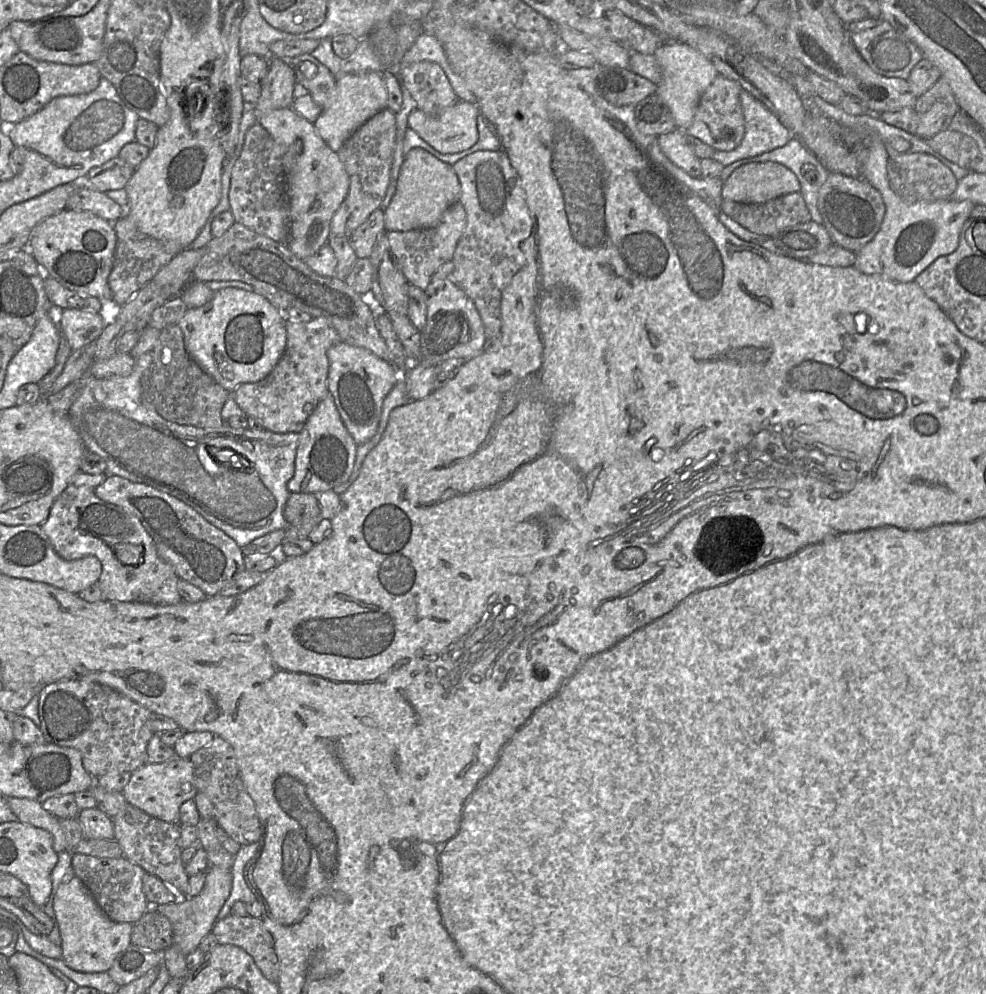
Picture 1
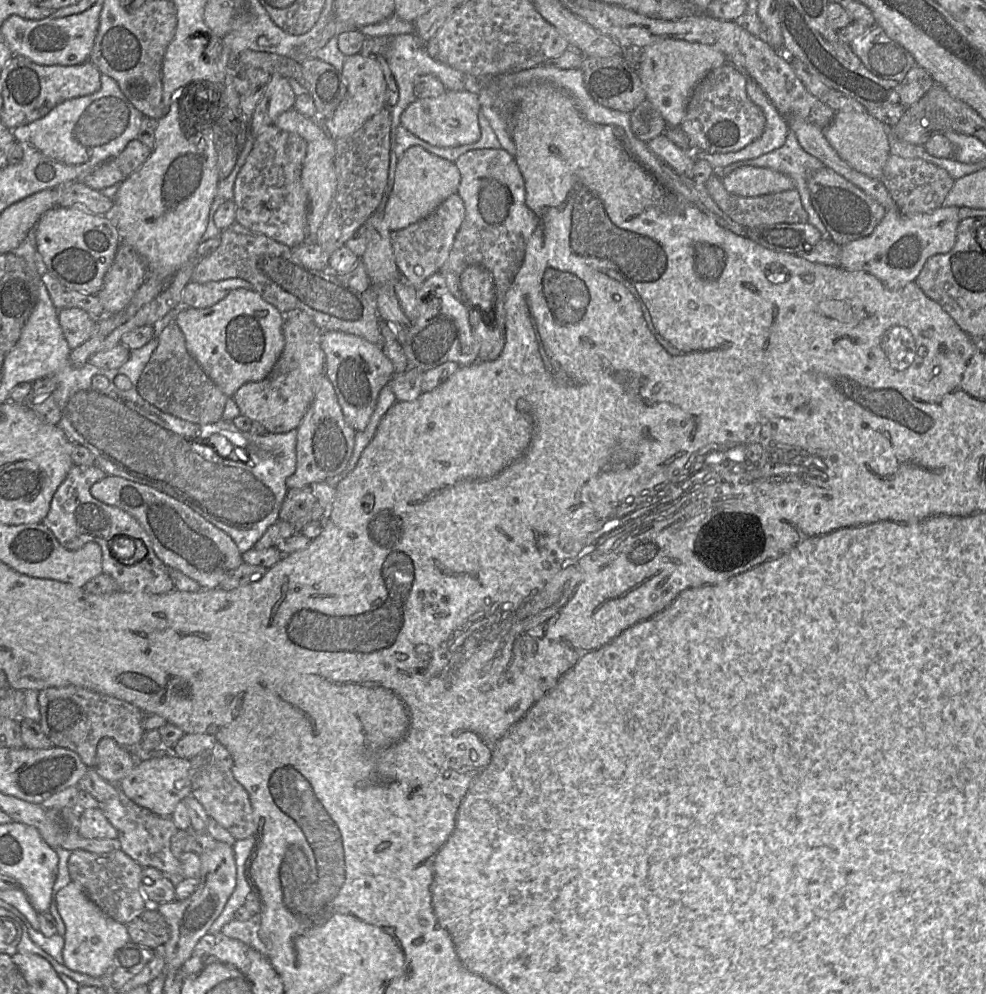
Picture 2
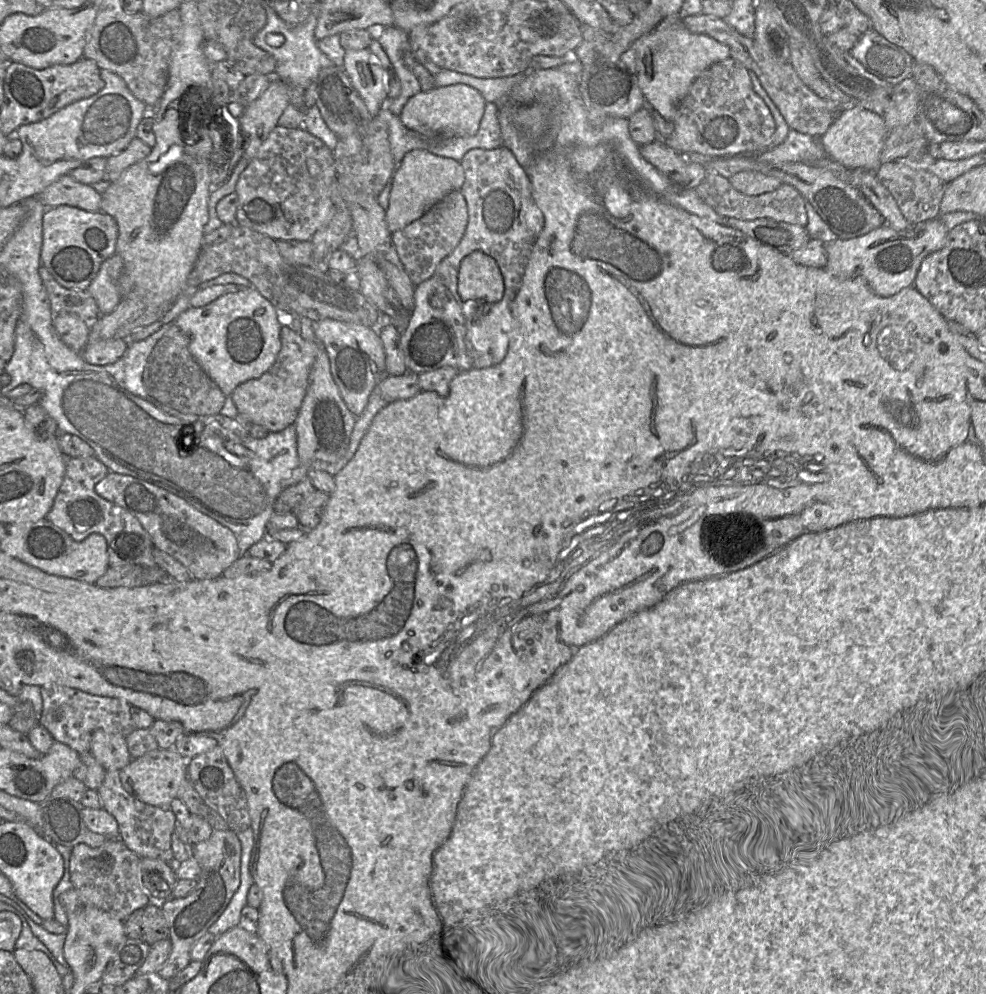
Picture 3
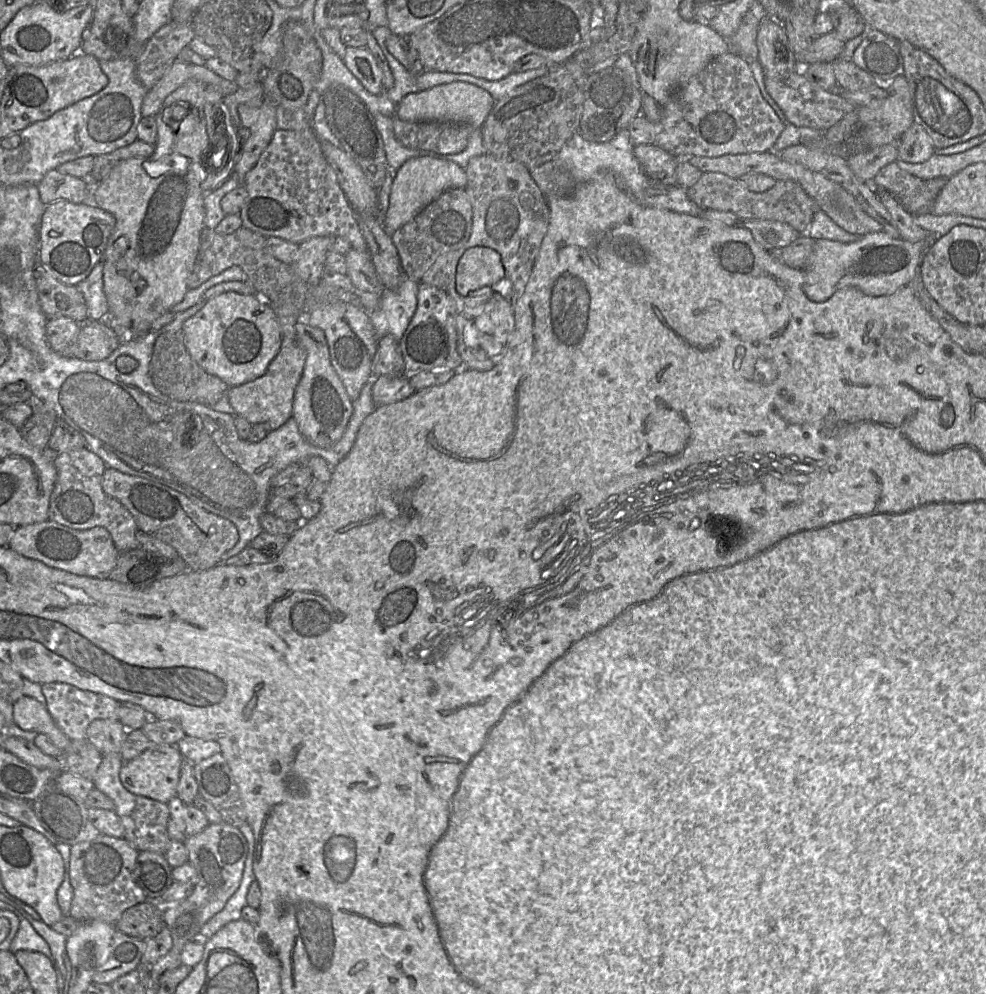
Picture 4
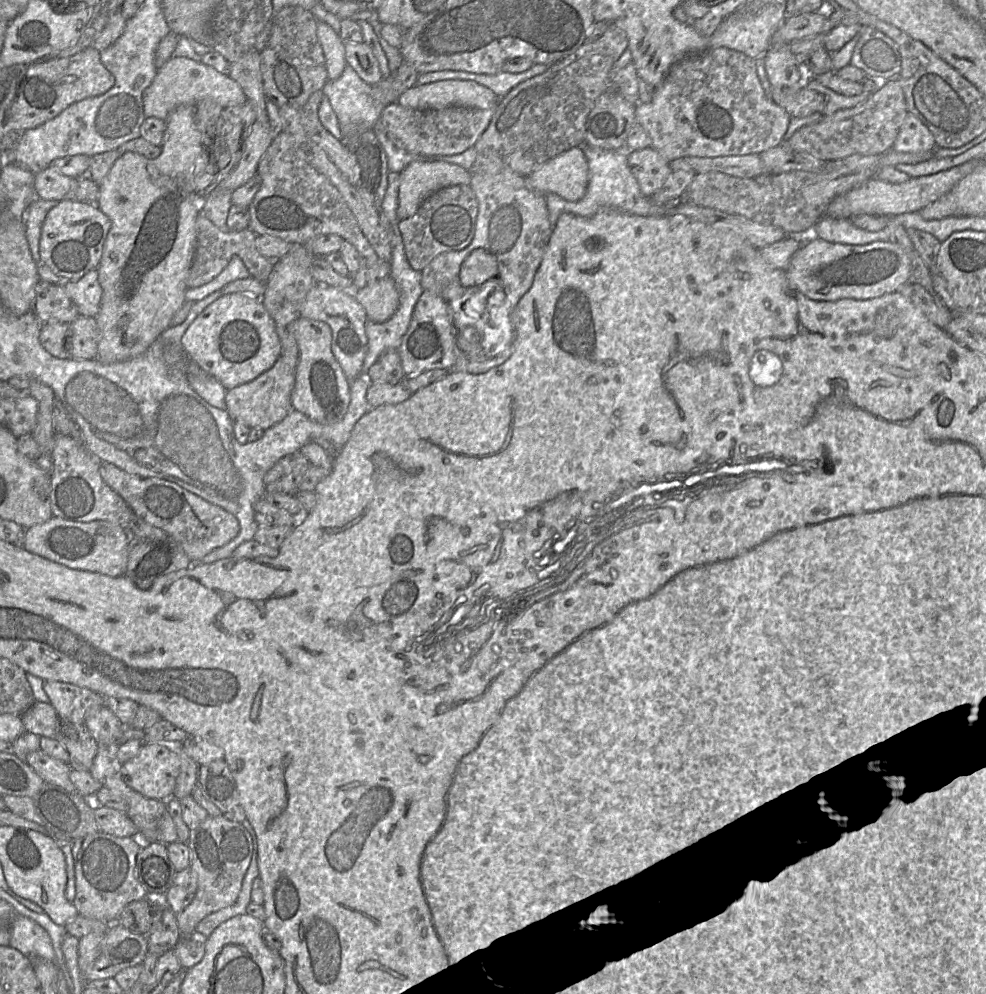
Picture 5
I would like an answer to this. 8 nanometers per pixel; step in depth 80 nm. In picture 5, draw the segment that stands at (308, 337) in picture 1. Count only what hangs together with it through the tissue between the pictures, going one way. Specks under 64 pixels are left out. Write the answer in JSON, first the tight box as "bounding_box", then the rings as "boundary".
{"bounding_box":[226,356,295,430],"boundary":[[[280,356],[275,364],[254,380],[226,391],[226,411],[232,421],[240,421],[249,428],[266,430],[282,421],[291,411],[291,395],[295,370]]]}

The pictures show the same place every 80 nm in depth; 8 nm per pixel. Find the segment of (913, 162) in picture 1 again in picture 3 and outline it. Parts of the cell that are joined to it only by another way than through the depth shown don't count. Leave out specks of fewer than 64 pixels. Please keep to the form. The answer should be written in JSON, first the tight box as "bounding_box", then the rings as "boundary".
{"bounding_box":[875,161,946,224],"boundary":[[[898,161],[879,165],[875,171],[877,179],[889,190],[902,215],[911,224],[917,224],[941,215],[940,203],[946,183],[931,172],[913,169]]]}

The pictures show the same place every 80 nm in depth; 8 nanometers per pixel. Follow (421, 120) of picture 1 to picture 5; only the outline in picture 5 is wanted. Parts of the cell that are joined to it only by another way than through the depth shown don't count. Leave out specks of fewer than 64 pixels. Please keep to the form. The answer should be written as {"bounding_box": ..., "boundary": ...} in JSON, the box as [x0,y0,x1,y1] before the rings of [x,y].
{"bounding_box":[397,79,498,110],"boundary":[[[453,79],[414,85],[399,96],[397,103],[417,110],[441,109],[448,106],[488,109],[495,108],[498,100],[494,92],[481,84]]]}

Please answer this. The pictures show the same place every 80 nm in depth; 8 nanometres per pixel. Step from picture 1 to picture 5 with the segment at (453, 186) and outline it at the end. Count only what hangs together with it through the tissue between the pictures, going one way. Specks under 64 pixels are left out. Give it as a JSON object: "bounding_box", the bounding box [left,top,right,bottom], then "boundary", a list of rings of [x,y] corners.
{"bounding_box":[397,161,471,220],"boundary":[[[414,161],[400,173],[397,217],[404,220],[416,213],[421,203],[437,190],[453,185],[469,185],[471,172],[442,161]]]}

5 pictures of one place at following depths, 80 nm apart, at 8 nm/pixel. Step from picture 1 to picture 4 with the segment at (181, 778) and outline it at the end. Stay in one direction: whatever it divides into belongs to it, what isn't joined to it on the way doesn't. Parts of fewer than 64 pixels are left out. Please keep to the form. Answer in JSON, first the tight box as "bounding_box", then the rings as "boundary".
{"bounding_box":[120,744,183,803],"boundary":[[[152,744],[136,758],[123,763],[120,770],[120,780],[123,786],[133,794],[169,803],[177,795],[182,765],[183,755],[177,746]]]}

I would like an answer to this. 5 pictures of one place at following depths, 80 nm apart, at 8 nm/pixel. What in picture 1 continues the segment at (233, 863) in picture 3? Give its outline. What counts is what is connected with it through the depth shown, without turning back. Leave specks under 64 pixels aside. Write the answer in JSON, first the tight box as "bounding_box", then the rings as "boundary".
{"bounding_box":[147,866,232,956],"boundary":[[[208,866],[206,880],[201,892],[192,898],[180,898],[169,904],[153,905],[147,903],[147,910],[156,908],[157,912],[166,916],[173,927],[173,943],[177,945],[182,953],[187,956],[194,951],[202,939],[211,932],[217,916],[225,901],[230,895],[232,888],[232,871],[221,869],[218,866]]]}

